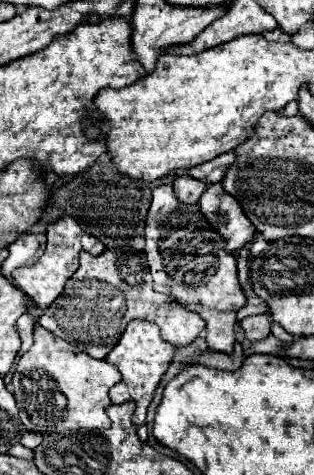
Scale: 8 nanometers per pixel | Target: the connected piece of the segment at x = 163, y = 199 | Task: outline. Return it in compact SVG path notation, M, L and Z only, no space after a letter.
M170 184L152 190L152 206L146 216L146 258L154 280L154 290L180 302L190 312L206 320L206 342L210 350L232 352L236 334L236 312L246 306L246 294L238 282L236 256L224 248L224 238L210 228L198 204L178 200Z

